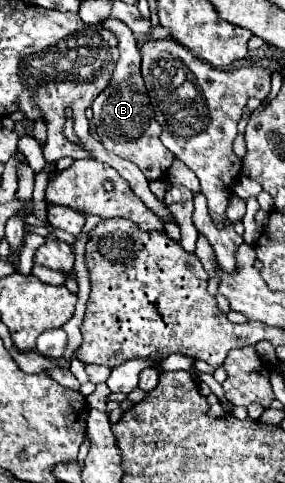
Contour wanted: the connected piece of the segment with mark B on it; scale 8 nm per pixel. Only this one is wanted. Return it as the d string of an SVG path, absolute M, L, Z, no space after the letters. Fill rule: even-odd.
M103 19L101 21L107 29L111 29L119 39L119 61L113 71L111 85L99 93L99 97L93 101L93 123L97 125L97 135L103 147L123 159L133 161L147 179L163 179L167 175L167 169L171 161L175 159L173 153L159 141L161 125L155 121L155 113L151 109L143 77L141 77L141 53L135 43L133 31L119 19Z

